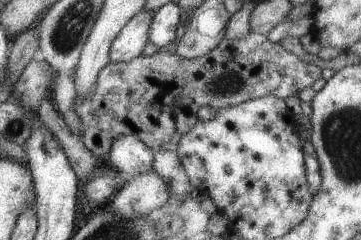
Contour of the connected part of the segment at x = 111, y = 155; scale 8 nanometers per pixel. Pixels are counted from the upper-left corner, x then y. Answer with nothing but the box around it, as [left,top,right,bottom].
[105,135,154,176]

